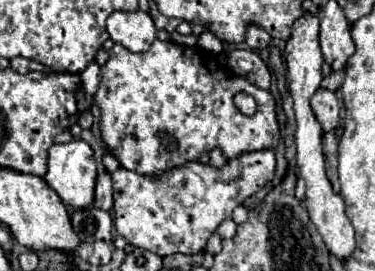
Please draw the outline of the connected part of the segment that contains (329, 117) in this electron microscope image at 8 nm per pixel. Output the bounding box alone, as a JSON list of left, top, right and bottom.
[311,88,339,132]

